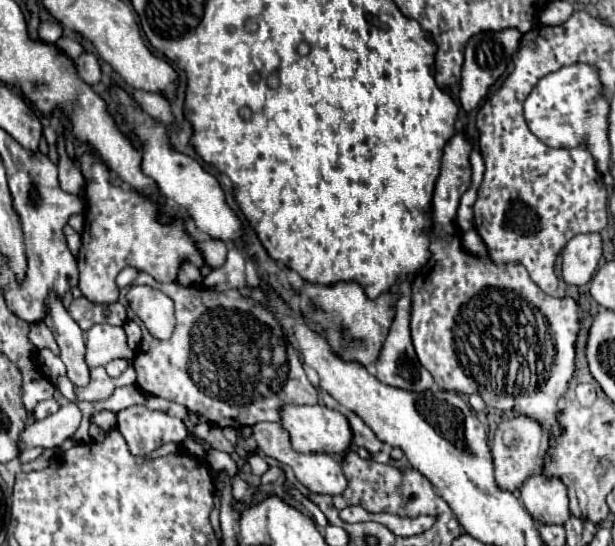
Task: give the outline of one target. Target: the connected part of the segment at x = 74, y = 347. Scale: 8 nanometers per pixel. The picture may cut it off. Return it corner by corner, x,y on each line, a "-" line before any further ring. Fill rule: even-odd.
49,296
51,310
43,318
43,322
51,328
57,344
59,344
59,358
67,366
67,378
75,386
87,386
89,378
89,366
85,364
85,340
83,330
79,330
79,324
69,316
69,312
63,308
63,304

